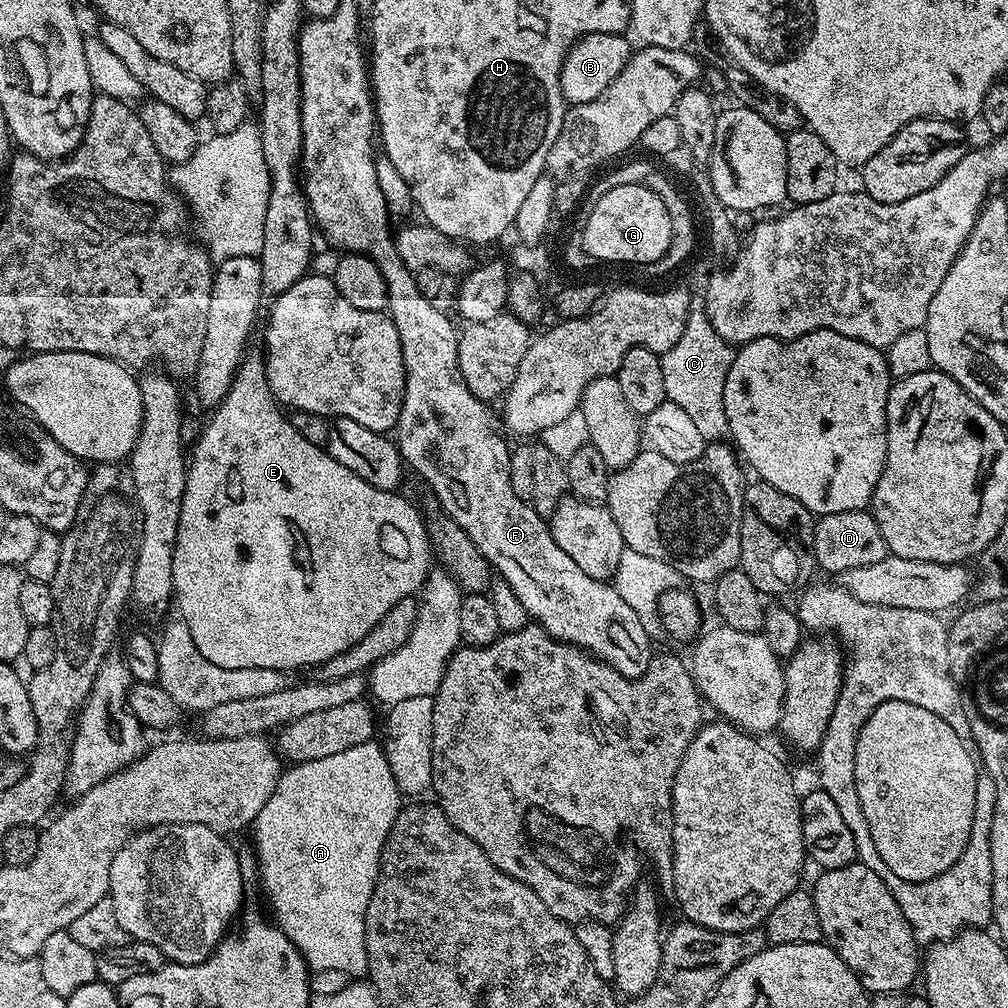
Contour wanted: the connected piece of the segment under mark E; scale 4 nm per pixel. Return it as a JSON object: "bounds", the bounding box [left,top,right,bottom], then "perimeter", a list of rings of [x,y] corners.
{"bounds":[174,350,434,670],"perimeter":[[[252,350],[245,351],[244,363],[232,379],[226,398],[209,415],[213,416],[209,418],[204,433],[197,438],[196,449],[193,452],[191,449],[190,452],[174,550],[174,604],[180,607],[179,619],[184,620],[190,628],[190,637],[198,646],[199,653],[216,666],[270,667],[283,670],[308,668],[311,664],[319,666],[366,638],[366,634],[387,614],[394,602],[407,596],[416,596],[423,589],[434,560],[434,549],[430,543],[429,525],[406,497],[400,496],[399,491],[387,492],[370,486],[370,482],[358,478],[354,470],[346,470],[342,462],[335,460],[321,445],[308,442],[291,425],[285,409],[276,403],[276,397],[270,390],[270,382],[264,369],[265,355],[263,351],[256,352],[254,354]]]}

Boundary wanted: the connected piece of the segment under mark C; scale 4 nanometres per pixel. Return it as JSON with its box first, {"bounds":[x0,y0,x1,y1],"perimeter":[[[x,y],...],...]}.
{"bounds":[662,310,733,442],"perimeter":[[[692,310],[688,313],[685,332],[677,344],[662,356],[668,400],[677,403],[690,414],[708,442],[716,442],[728,436],[728,419],[722,402],[722,390],[733,355],[733,345],[716,333],[712,323],[708,321],[708,313]]]}

